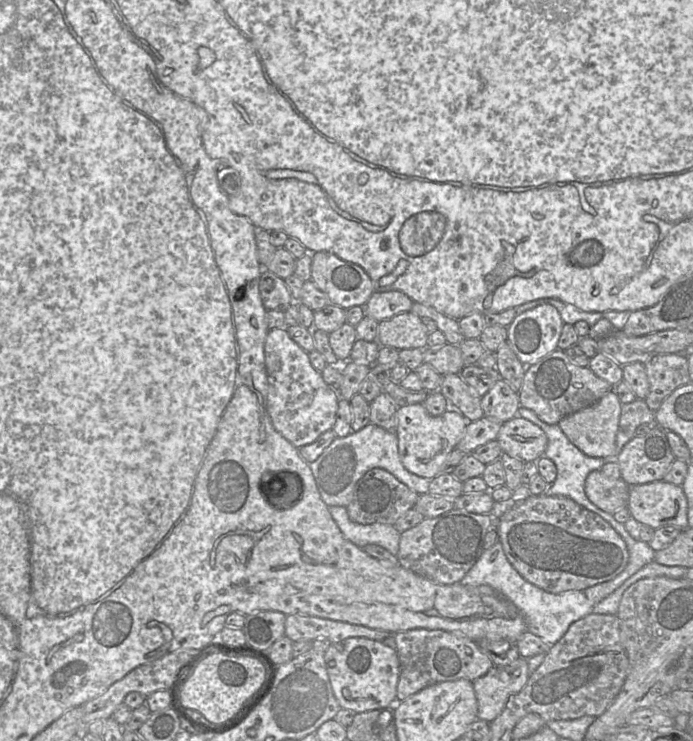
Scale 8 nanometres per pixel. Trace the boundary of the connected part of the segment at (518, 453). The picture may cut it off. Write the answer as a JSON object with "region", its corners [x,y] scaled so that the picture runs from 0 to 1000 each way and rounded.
{"region":[[[750,561],[724,571],[716,594],[726,611],[753,623],[775,622],[785,614],[791,598],[778,575]]]}

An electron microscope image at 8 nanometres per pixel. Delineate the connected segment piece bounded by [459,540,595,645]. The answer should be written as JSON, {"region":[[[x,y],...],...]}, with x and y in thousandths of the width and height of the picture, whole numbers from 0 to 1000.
{"region":[[[720,729],[713,734],[713,737],[697,744],[688,758],[662,787],[671,791],[704,789],[727,802],[753,827],[759,841],[760,852],[779,860],[791,870],[799,870],[802,866],[805,866],[818,853],[823,843],[854,827],[859,816],[851,812],[850,808],[847,808],[841,798],[827,796],[808,802],[797,802],[759,784],[733,757],[724,734]]]}

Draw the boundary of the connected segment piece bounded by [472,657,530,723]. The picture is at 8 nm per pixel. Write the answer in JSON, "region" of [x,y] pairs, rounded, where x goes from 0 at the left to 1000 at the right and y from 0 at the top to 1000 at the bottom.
{"region":[[[749,887],[734,899],[711,897],[698,912],[681,920],[690,950],[688,970],[704,976],[716,970],[729,955],[734,943],[749,935],[759,924],[765,914],[760,895],[760,889]]]}

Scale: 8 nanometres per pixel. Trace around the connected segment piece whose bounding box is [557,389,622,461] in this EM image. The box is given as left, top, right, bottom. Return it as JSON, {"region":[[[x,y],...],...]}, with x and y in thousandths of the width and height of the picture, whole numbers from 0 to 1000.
{"region":[[[883,525],[856,547],[815,561],[804,572],[818,591],[843,613],[851,617],[885,617],[890,622],[889,586],[896,548],[898,544]]]}

